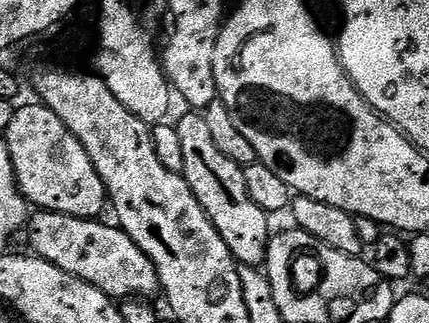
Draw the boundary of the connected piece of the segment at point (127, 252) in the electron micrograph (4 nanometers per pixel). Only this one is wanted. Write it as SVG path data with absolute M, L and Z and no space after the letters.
M52 210L32 213L25 227L30 253L61 268L61 272L69 272L69 276L85 280L85 284L93 284L112 300L153 299L161 290L153 260L118 225L103 221L55 214Z

